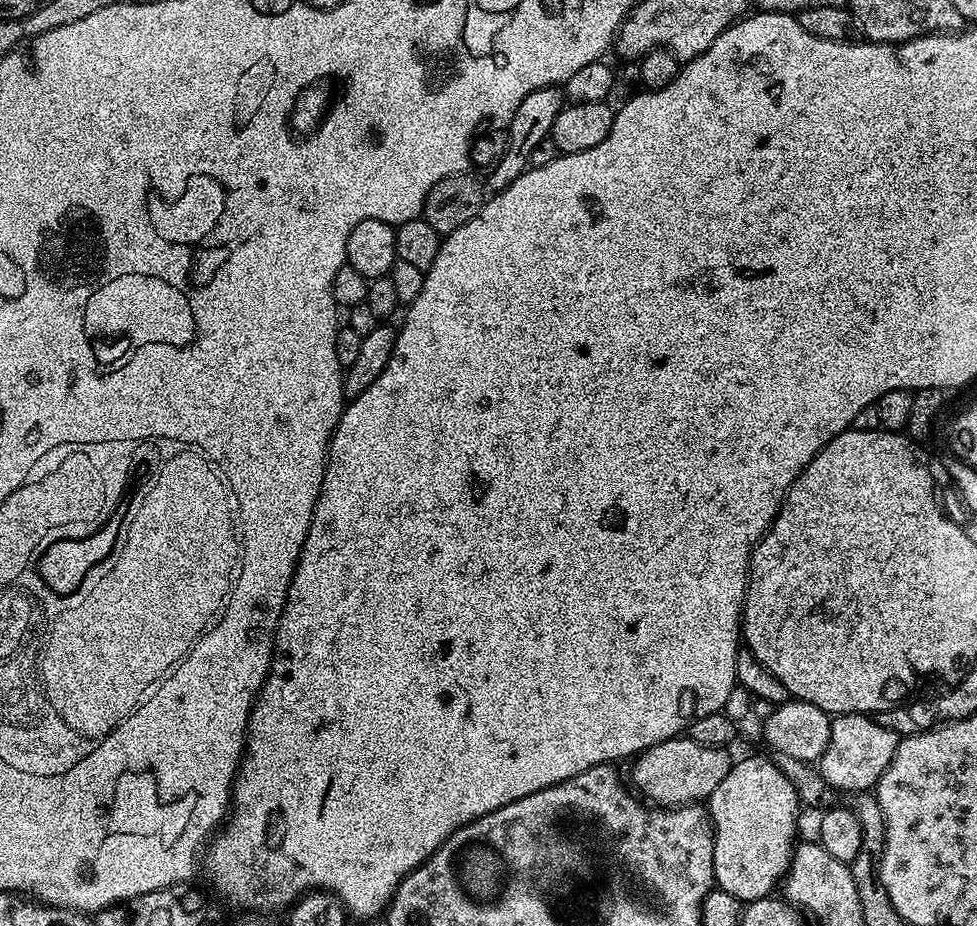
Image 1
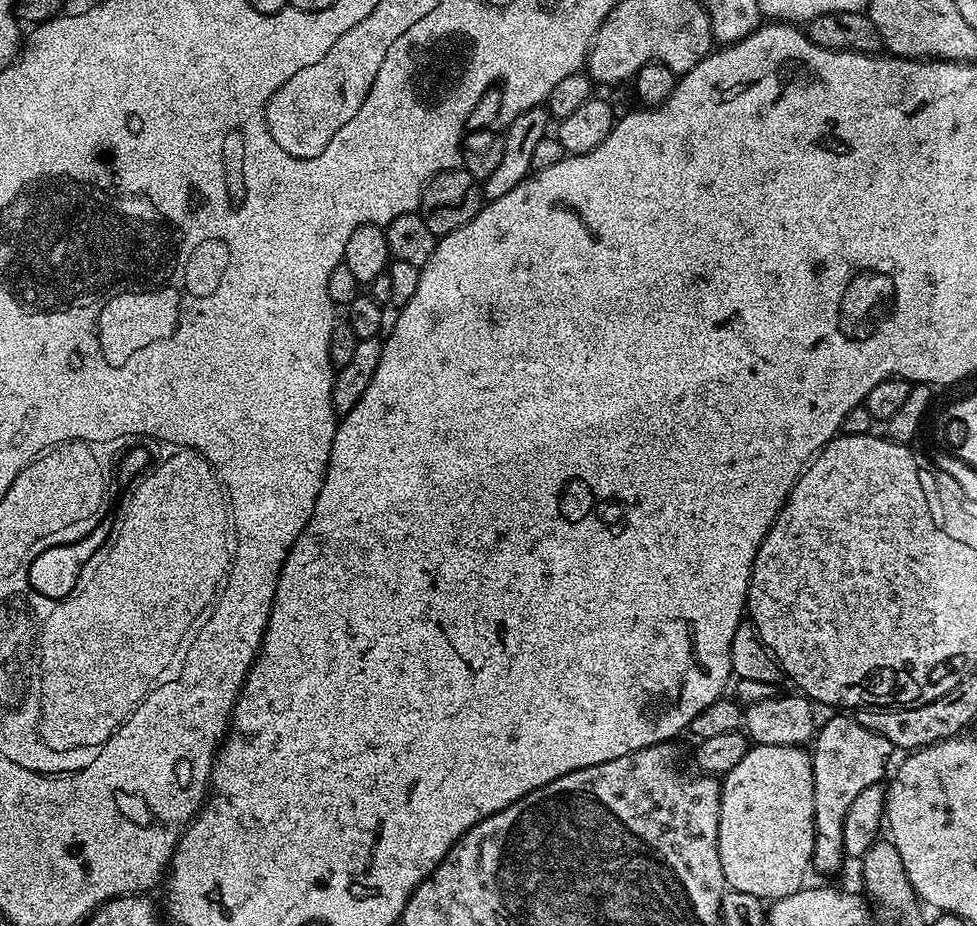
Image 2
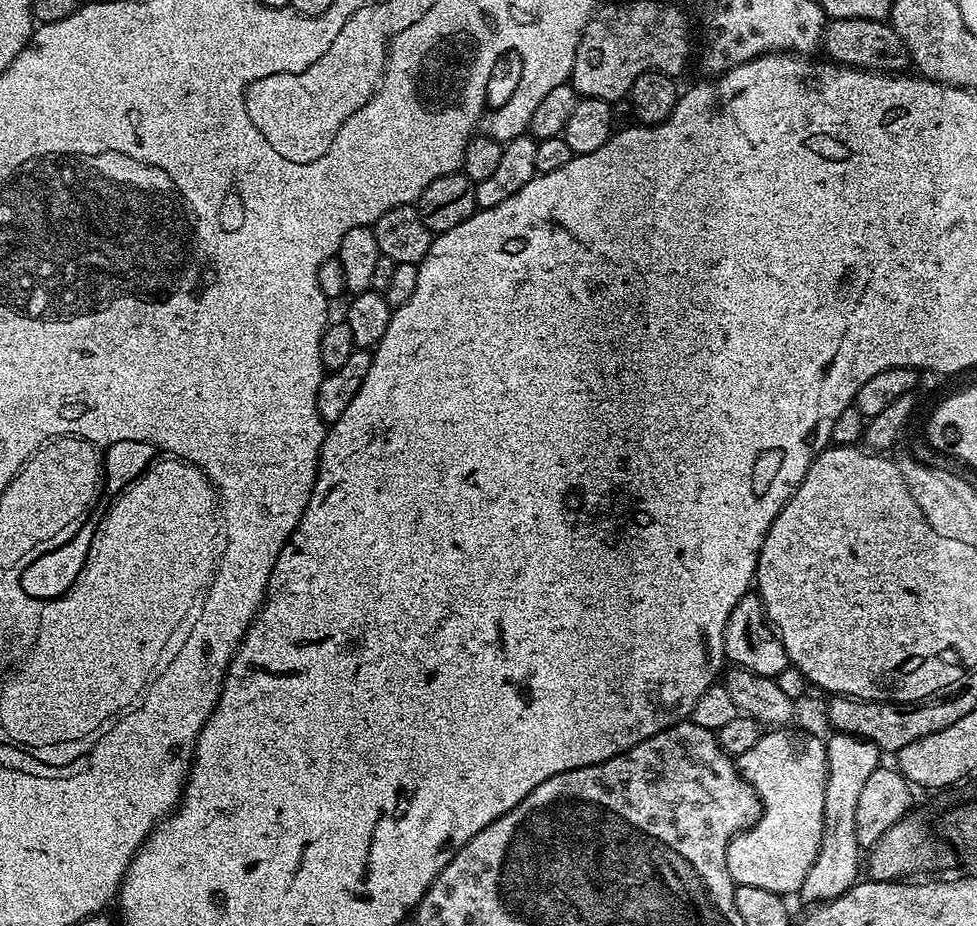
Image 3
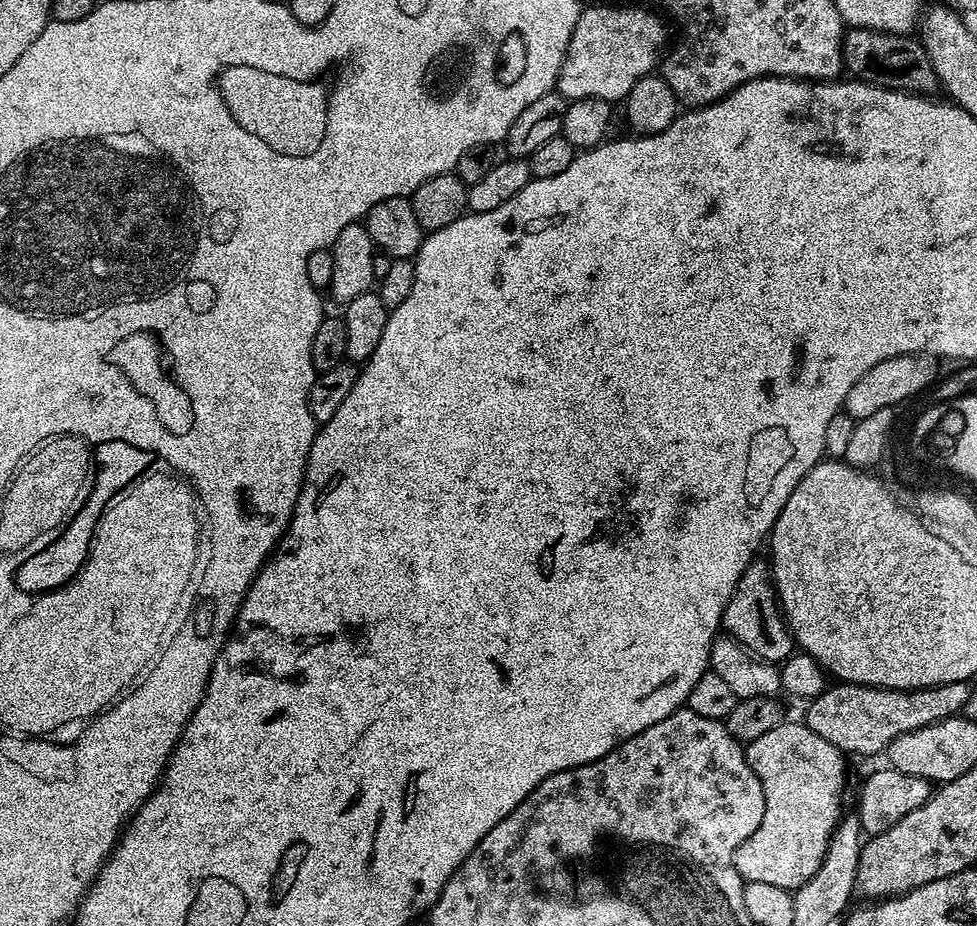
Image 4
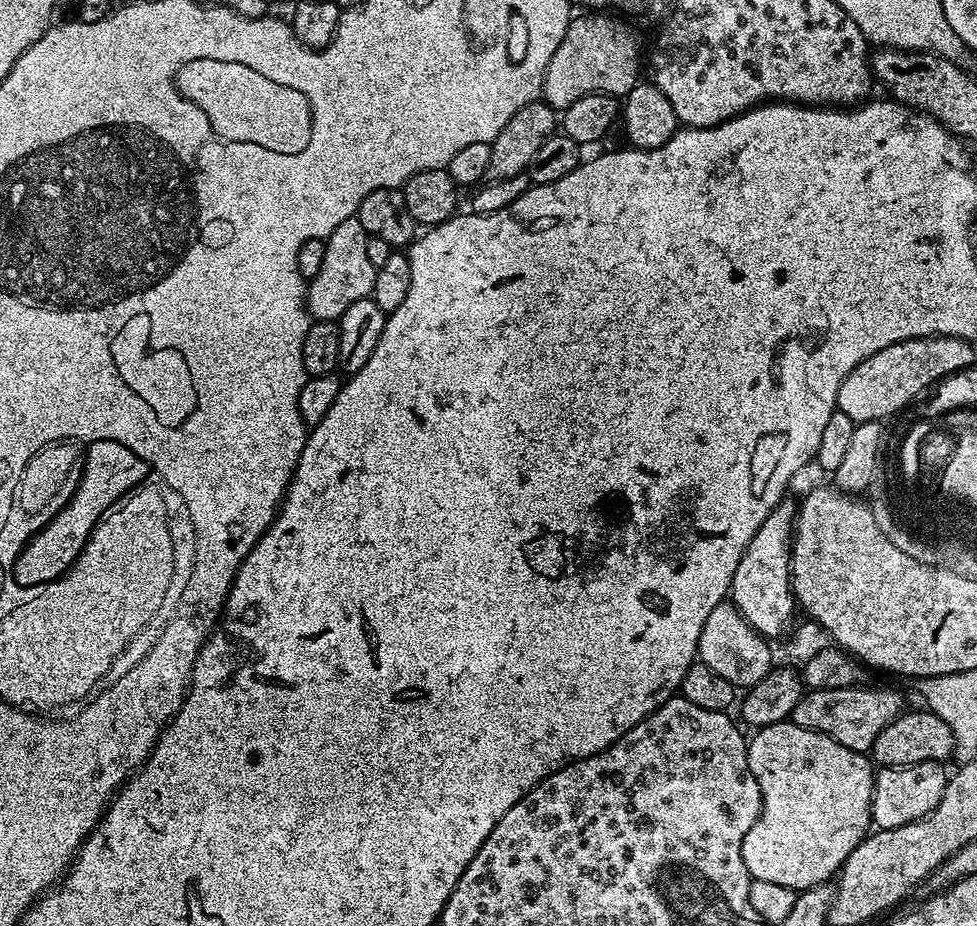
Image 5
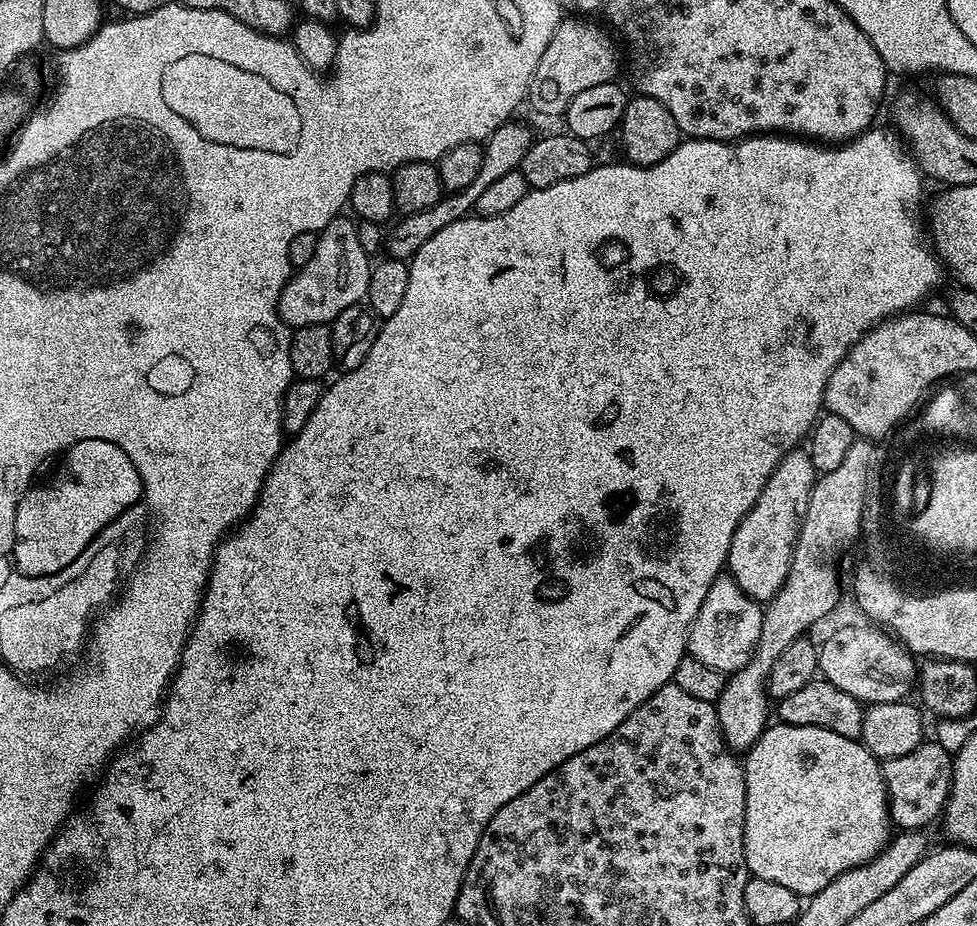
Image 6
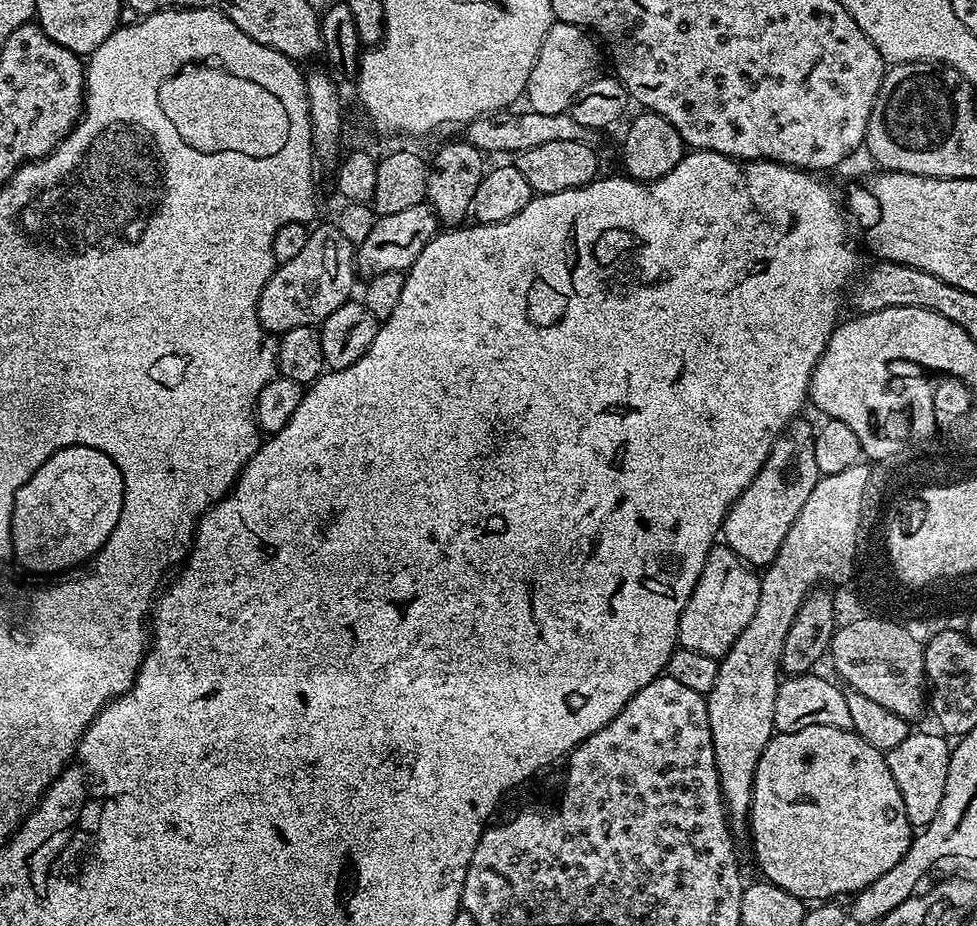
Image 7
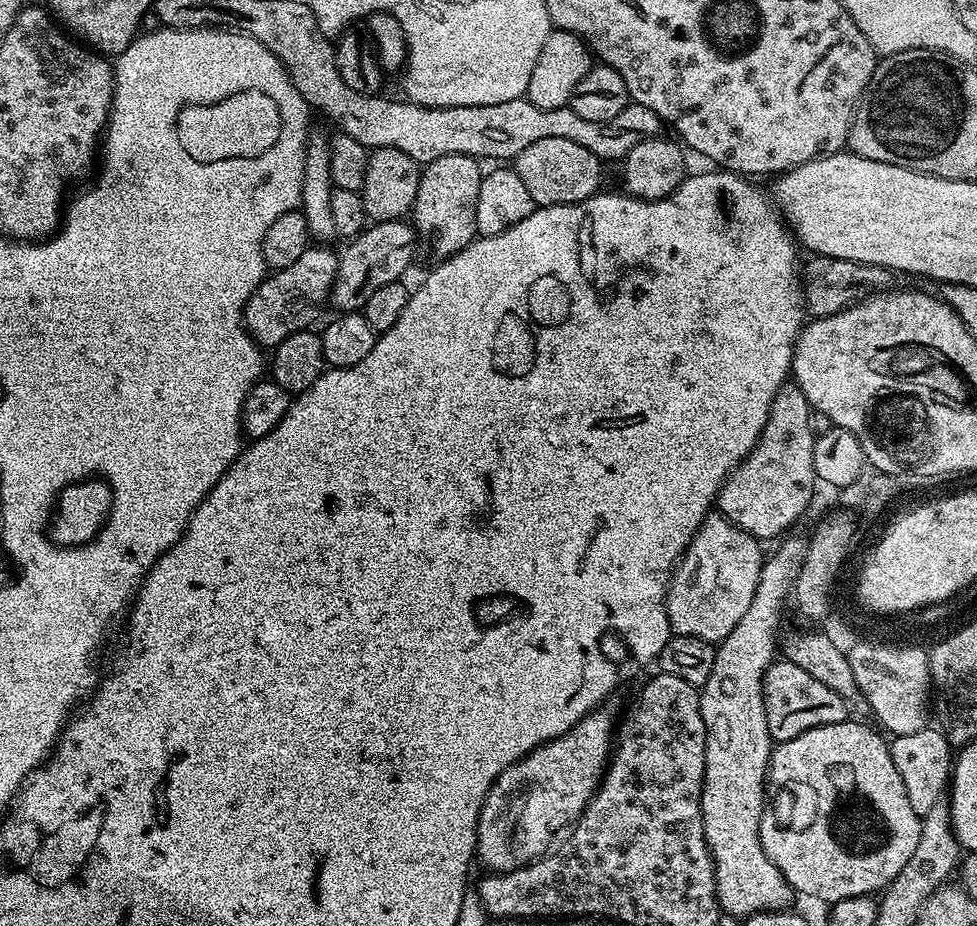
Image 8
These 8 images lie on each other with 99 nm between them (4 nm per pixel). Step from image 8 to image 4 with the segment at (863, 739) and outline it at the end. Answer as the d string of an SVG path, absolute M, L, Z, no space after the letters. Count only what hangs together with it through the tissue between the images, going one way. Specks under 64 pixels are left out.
M785 722L774 726L774 730L770 730L766 734L762 734L762 738L754 738L754 742L746 745L748 761L754 770L754 774L758 774L758 778L762 782L762 790L766 798L766 814L762 814L762 826L758 826L758 830L754 830L754 834L750 834L750 838L746 838L746 842L742 842L742 846L738 846L736 851L736 869L738 874L745 882L767 882L773 886L782 886L789 890L795 890L802 887L805 882L812 877L818 870L818 866L822 866L822 858L828 849L828 843L832 837L832 831L835 830L837 824L840 823L842 809L844 804L844 760L845 753L838 750L838 746L830 746L830 742L826 742L826 738L814 734L814 730L810 730L808 725L803 722L791 724Z

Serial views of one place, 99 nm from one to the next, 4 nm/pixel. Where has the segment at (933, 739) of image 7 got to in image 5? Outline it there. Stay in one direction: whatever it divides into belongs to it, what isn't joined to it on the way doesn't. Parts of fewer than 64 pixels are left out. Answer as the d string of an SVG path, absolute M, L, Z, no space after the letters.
M931 760L930 762L918 762L914 766L898 766L897 768L880 768L875 773L872 781L872 822L879 830L894 830L894 826L906 826L910 822L918 822L922 818L929 816L933 810L938 806L938 802L942 802L942 798L946 794L946 786L948 785L948 778L950 775L949 769L944 769L945 765L938 760Z

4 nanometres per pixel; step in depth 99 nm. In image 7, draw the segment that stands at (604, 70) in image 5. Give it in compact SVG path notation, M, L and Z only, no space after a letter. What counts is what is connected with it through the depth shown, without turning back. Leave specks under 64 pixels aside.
M554 22L550 30L546 30L546 38L542 42L542 50L538 50L534 70L530 70L526 100L532 103L529 104L531 111L538 114L568 112L578 90L601 75L600 52L602 56L601 45L585 29Z

